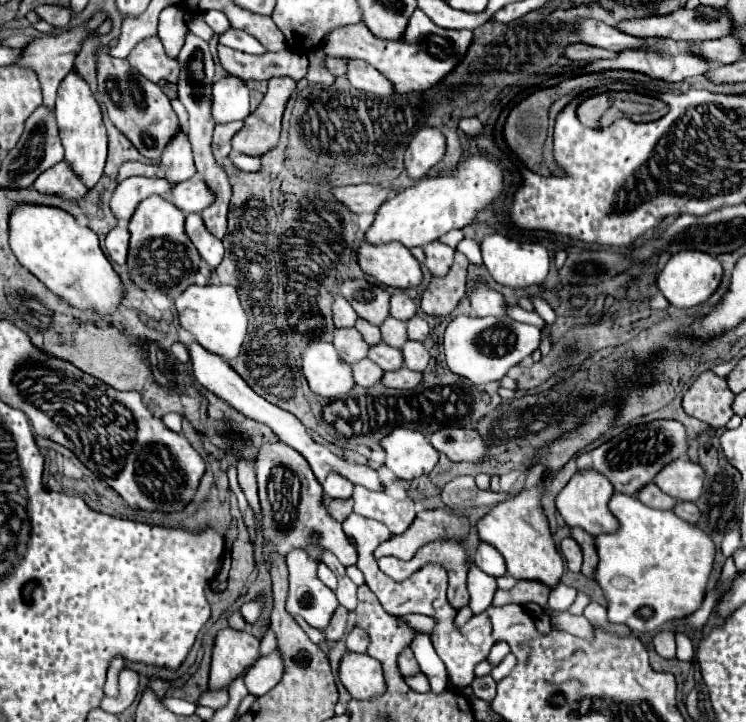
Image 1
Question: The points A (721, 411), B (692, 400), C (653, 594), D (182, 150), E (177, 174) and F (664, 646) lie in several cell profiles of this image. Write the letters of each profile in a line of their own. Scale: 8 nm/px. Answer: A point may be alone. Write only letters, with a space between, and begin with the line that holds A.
A B
C
D E
F

